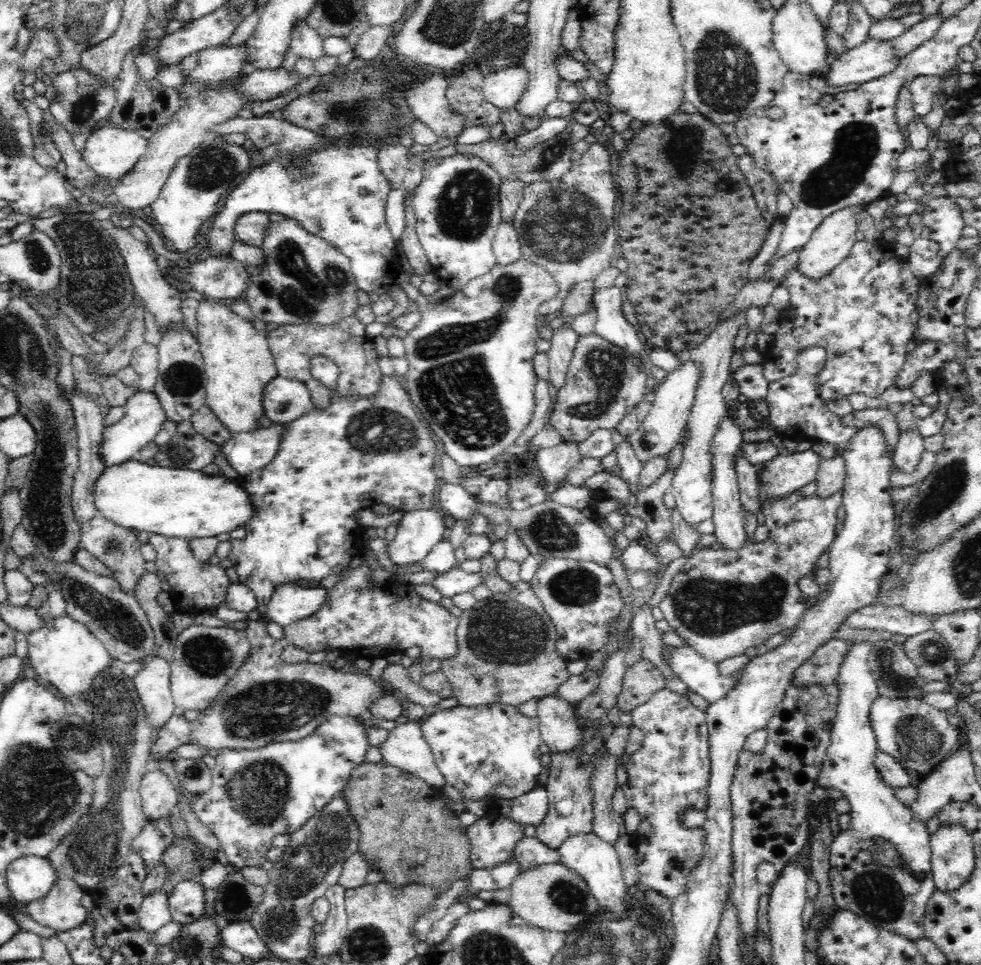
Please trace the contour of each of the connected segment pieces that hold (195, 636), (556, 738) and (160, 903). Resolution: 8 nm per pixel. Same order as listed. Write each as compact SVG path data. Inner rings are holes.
M198 624L185 628L177 638L171 662L171 694L175 707L204 711L247 659L251 642L245 631L232 627L208 627Z
M553 693L538 700L537 718L541 741L550 748L550 755L558 754L558 752L570 754L570 752L574 752L574 748L578 748L578 744L582 744L582 729L578 727L576 719L574 719L573 706L559 698L558 695Z
M162 887L144 897L138 914L140 929L154 933L172 921L168 898Z

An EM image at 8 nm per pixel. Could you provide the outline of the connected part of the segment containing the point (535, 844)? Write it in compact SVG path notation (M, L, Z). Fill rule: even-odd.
M535 836L522 838L516 842L512 857L520 863L524 870L542 866L542 864L560 863L560 855L557 850L542 844Z

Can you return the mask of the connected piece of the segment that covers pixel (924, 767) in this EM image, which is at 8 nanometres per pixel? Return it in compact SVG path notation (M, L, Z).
M878 695L871 705L870 721L877 737L880 751L892 756L898 763L918 774L929 774L952 756L962 744L964 731L962 726L950 726L949 715L938 710L926 700L918 698L887 698Z

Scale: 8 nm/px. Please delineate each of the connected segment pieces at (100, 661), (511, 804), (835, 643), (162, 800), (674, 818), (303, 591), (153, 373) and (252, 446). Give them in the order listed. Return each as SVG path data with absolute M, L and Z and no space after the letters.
M68 614L58 616L38 630L27 635L28 652L32 668L40 682L56 687L66 699L83 695L93 684L95 677L110 666L111 656L106 647L85 627Z
M536 786L530 789L525 795L517 796L508 800L508 802L502 800L500 801L500 812L504 814L507 818L518 822L521 826L534 825L538 827L546 817L548 813L548 795L545 786Z
M832 639L818 646L814 654L796 669L791 686L806 688L816 684L828 686L836 682L848 648L850 642L844 639Z
M152 766L142 777L139 793L143 800L142 810L148 819L168 817L177 808L178 794L174 785L166 774Z
M664 688L651 696L646 704L640 704L631 712L633 727L640 728L644 737L642 747L631 755L626 766L628 780L622 791L625 798L640 817L640 826L633 835L637 850L637 871L640 881L671 901L682 894L690 872L702 860L706 837L700 829L682 827L682 812L688 808L704 810L708 807L708 780L710 780L709 732L705 712L698 710L689 698Z
M293 582L280 584L267 602L265 618L282 627L288 626L312 616L324 604L328 593L328 589L321 586L304 587Z
M145 342L145 344L136 348L132 360L130 360L130 365L139 374L137 390L143 390L144 392L154 391L157 376L159 375L158 361L159 353L156 346Z
M275 423L268 428L240 432L222 444L220 450L240 477L264 468L276 456L281 444L285 423Z

